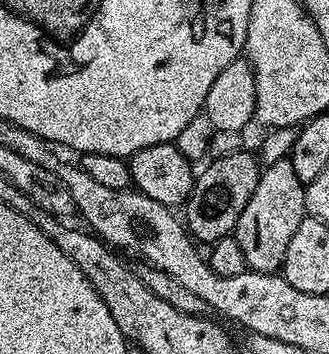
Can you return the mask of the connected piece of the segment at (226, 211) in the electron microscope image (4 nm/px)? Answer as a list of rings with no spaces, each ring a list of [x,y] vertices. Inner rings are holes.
[[[239,149],[228,157],[211,158],[203,171],[197,172],[194,188],[184,204],[184,226],[199,244],[213,245],[220,237],[231,234],[256,189],[260,174],[260,160],[253,150]],[[202,242],[202,243],[201,243]]]

